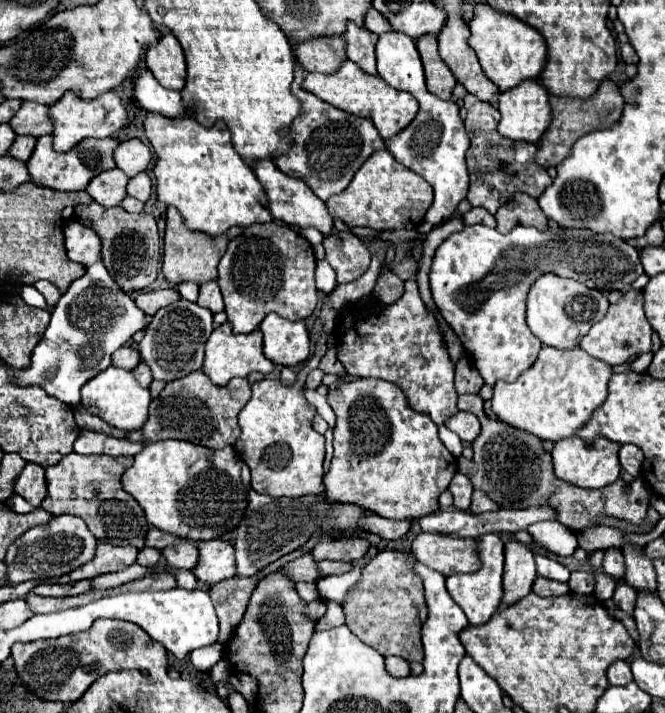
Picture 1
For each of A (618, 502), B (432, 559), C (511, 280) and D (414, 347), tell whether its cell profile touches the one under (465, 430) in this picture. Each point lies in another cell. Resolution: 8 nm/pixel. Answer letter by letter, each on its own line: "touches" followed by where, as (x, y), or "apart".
A: touches (479, 422)
B: apart
C: apart
D: touches (450, 416)

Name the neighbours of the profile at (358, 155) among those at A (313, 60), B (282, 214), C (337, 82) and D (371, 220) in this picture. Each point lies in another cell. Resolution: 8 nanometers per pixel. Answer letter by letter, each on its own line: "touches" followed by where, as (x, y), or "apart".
A: touches (303, 67)
B: touches (299, 178)
C: touches (340, 108)
D: touches (355, 173)

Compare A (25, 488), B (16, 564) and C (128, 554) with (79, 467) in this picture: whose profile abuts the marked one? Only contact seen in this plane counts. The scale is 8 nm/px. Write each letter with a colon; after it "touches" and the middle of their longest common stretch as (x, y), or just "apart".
A: touches (46, 486)
B: touches (83, 522)
C: touches (118, 544)

